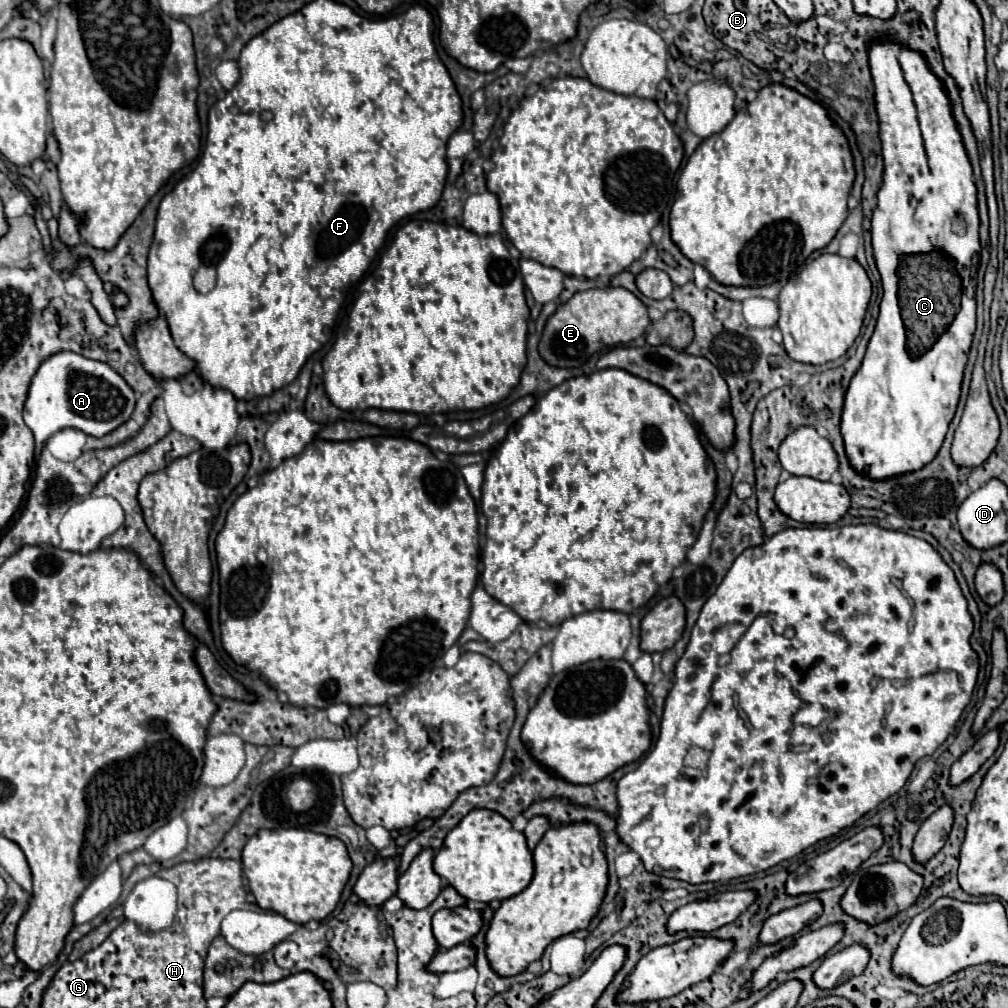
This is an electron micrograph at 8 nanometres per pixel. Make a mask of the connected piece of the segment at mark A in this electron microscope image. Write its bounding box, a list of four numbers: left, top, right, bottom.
[24,352,134,452]

